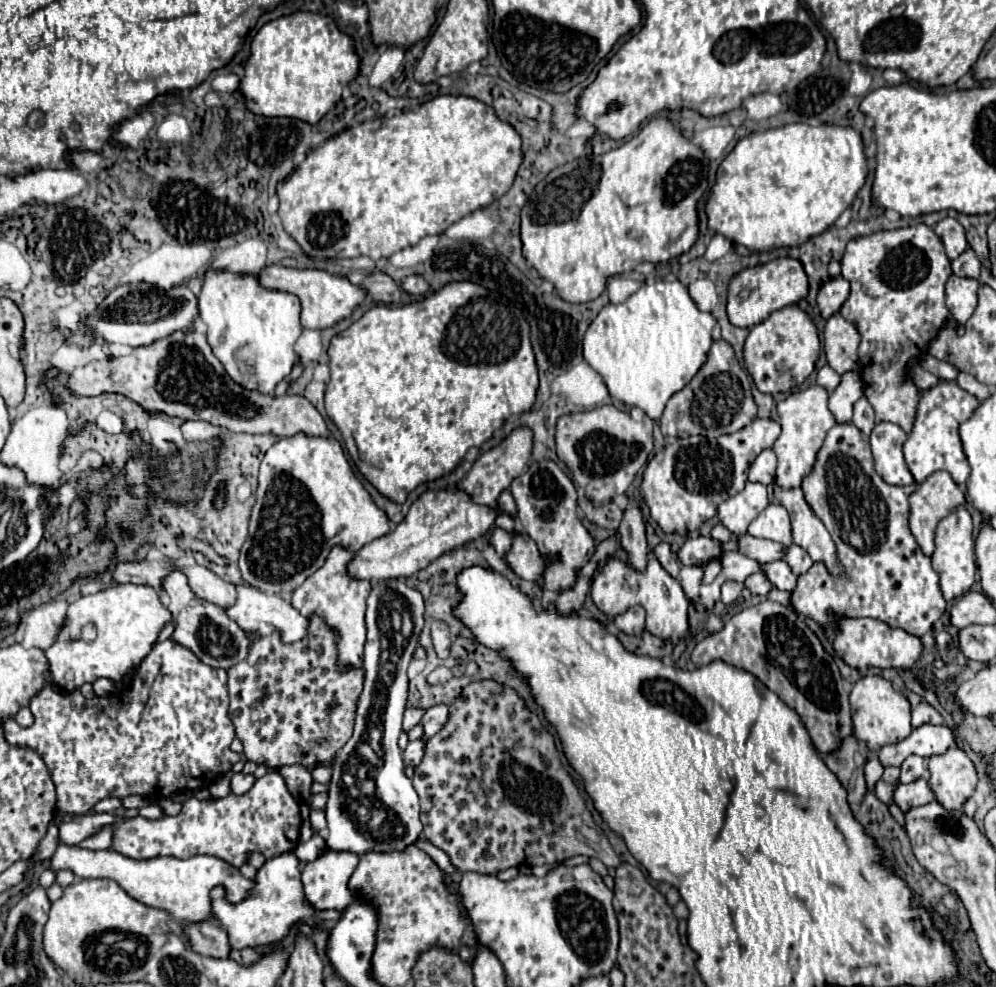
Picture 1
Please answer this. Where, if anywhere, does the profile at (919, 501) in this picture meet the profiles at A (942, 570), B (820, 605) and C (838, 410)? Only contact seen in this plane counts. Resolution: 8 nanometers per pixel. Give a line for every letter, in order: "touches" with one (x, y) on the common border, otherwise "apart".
A: touches (938, 523)
B: touches (909, 526)
C: apart

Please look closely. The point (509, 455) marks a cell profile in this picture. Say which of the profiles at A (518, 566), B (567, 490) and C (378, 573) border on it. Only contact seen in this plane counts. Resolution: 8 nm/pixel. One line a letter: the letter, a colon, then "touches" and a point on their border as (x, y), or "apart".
A: apart
B: touches (520, 475)
C: touches (473, 499)

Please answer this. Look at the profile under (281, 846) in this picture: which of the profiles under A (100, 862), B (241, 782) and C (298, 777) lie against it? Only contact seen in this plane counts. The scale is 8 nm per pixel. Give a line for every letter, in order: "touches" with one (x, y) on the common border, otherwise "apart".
A: touches (175, 857)
B: touches (246, 791)
C: touches (286, 787)

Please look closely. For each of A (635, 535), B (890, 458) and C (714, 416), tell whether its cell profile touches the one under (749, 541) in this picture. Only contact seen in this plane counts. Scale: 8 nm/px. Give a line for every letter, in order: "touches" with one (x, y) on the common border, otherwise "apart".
A: apart
B: apart
C: apart

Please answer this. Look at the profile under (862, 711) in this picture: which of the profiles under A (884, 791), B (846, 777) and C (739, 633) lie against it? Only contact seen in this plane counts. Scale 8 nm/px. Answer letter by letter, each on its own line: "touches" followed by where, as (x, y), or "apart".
A: apart
B: touches (861, 742)
C: touches (850, 712)

